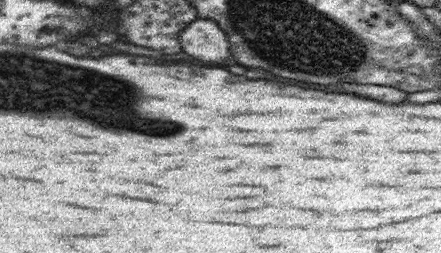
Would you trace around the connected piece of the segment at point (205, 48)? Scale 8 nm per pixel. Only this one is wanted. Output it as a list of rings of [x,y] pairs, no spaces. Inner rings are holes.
[[[197,19],[179,37],[181,47],[195,59],[207,65],[221,65],[229,55],[227,35],[212,19]]]

